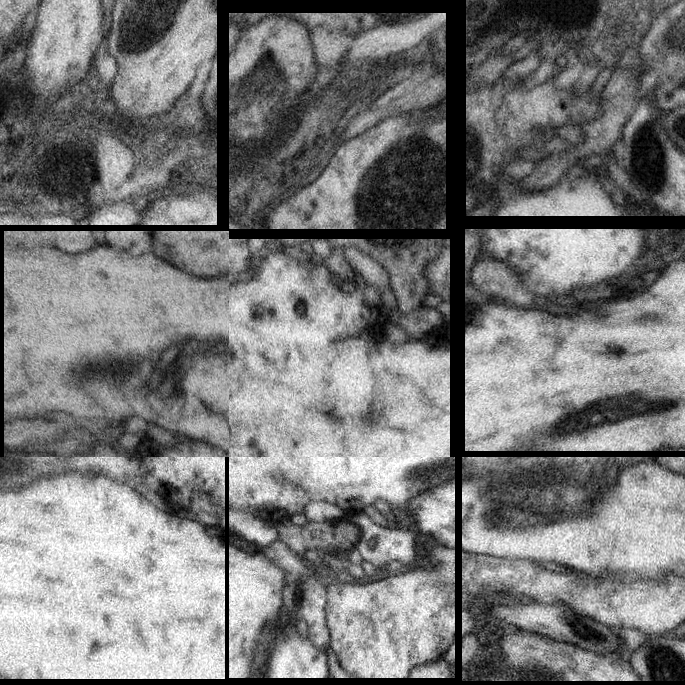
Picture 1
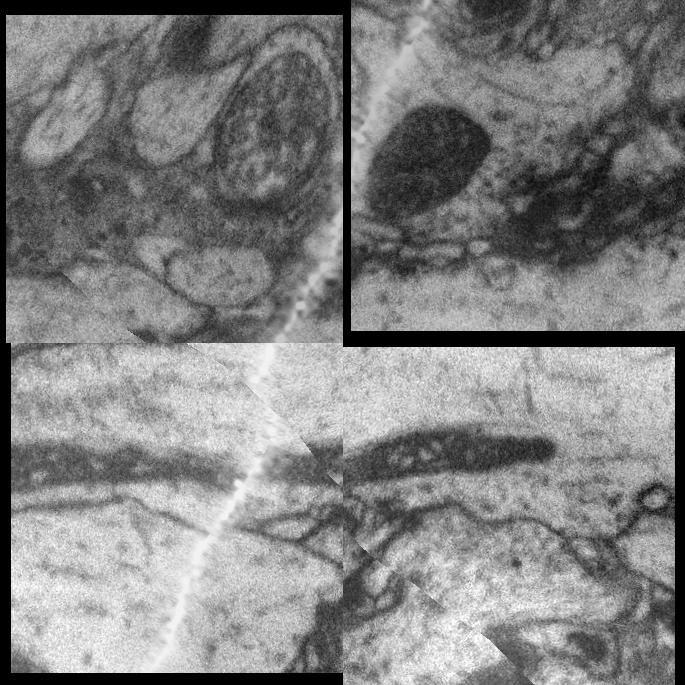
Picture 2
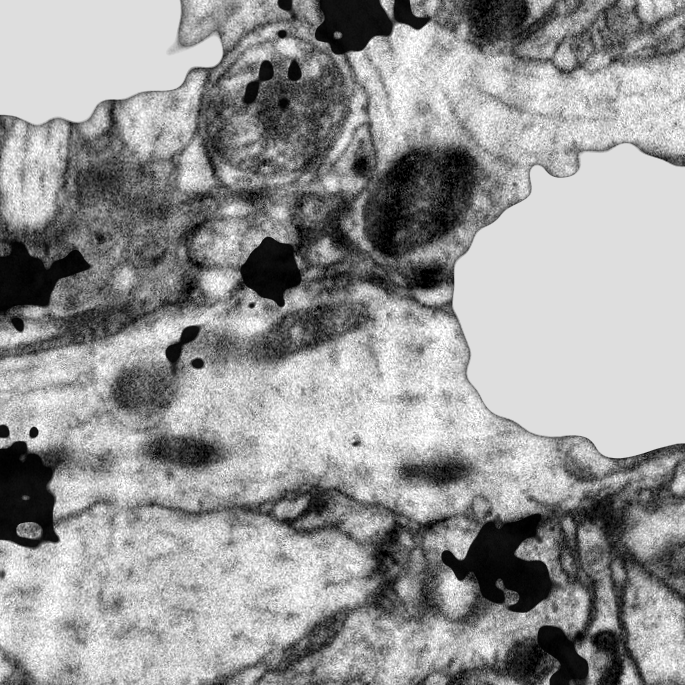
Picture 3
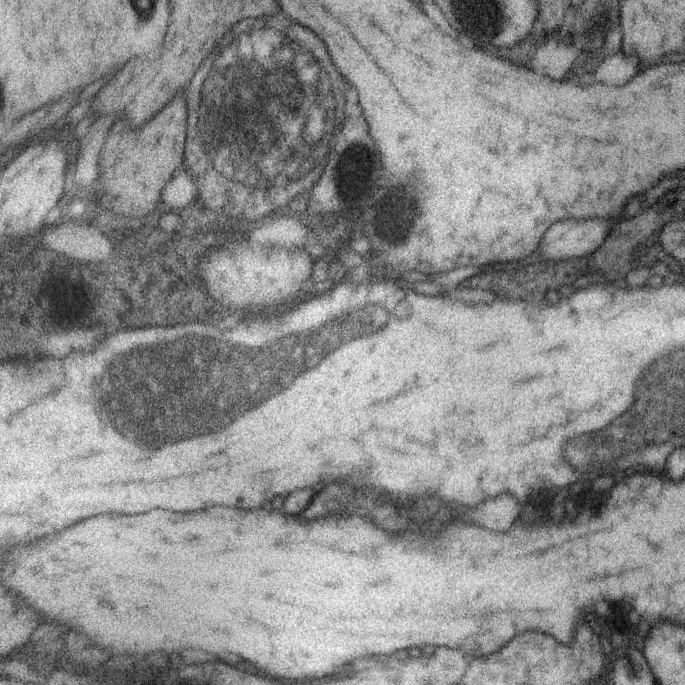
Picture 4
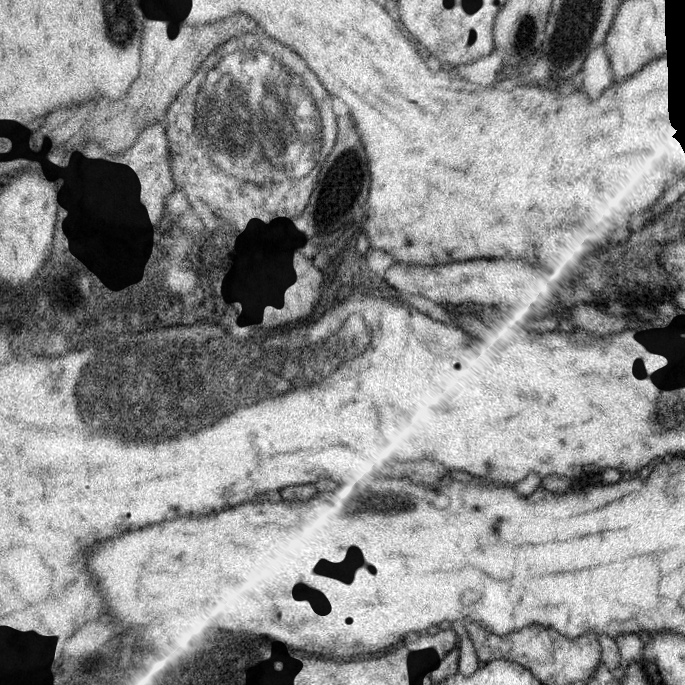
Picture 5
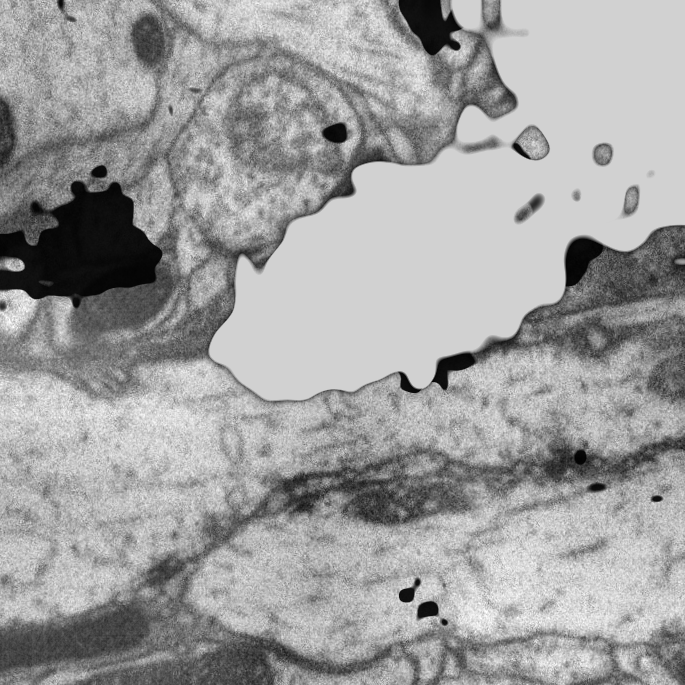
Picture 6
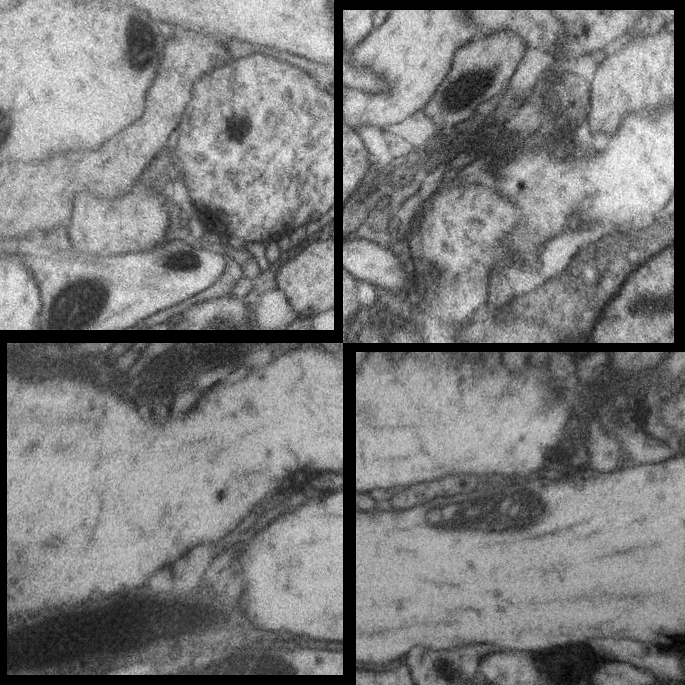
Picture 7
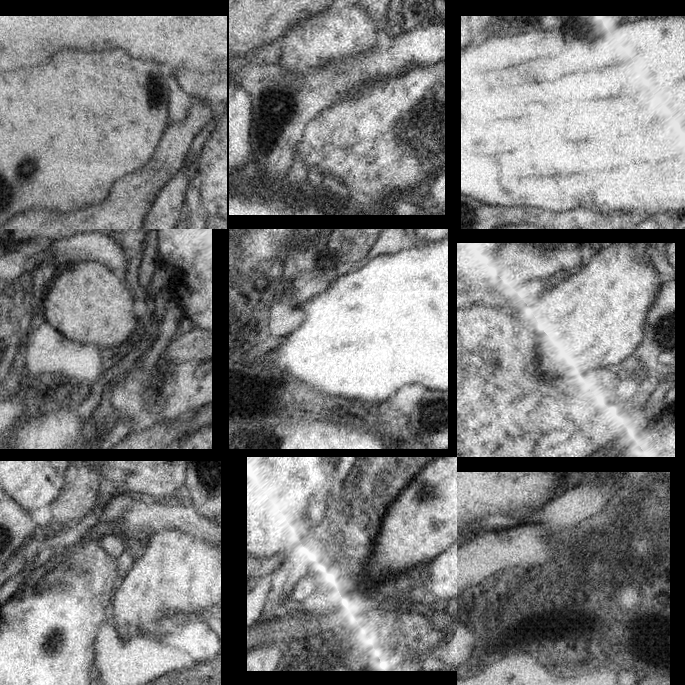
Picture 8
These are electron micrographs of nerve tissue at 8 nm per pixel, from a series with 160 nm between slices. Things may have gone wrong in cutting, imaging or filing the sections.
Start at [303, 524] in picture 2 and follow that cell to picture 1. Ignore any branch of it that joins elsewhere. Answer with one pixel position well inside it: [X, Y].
[248, 527]

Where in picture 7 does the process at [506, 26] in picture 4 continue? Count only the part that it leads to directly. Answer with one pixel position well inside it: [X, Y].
[414, 50]

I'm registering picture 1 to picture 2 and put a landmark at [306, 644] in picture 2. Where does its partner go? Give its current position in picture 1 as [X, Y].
[292, 632]

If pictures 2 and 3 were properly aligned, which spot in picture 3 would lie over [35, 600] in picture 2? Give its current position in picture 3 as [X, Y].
[0, 608]

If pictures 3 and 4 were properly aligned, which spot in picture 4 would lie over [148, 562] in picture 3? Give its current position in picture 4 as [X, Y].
[152, 557]

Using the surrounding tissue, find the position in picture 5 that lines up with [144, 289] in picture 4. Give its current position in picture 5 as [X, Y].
[148, 280]

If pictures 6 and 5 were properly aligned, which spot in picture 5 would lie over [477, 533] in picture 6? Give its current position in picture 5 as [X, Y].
[492, 530]

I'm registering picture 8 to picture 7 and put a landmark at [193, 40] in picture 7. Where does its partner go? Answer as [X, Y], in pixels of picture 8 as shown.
[197, 79]

